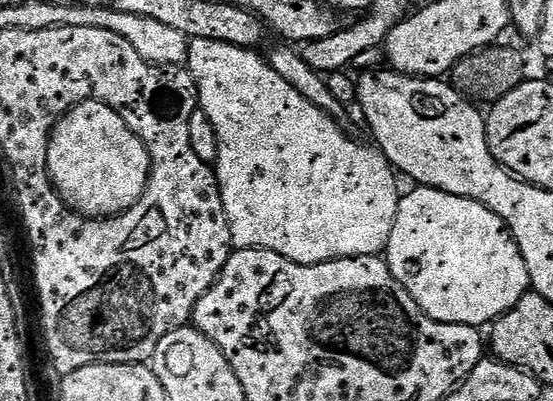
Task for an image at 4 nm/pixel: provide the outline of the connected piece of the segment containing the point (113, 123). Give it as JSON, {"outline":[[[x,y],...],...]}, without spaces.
{"outline":[[[84,100],[82,104],[76,104],[53,127],[49,139],[49,177],[53,179],[53,187],[61,195],[62,202],[78,216],[108,218],[119,216],[131,206],[135,206],[149,181],[149,165],[149,151],[145,149],[145,143],[130,130],[123,118],[119,118],[119,114],[115,114],[115,110],[97,100]]]}

